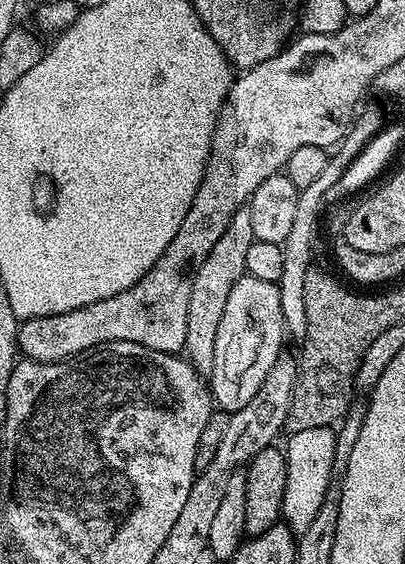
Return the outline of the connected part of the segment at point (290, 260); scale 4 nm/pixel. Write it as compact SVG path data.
M366 109L357 114L354 120L350 122L350 130L346 132L340 144L327 156L326 166L322 174L313 181L308 187L304 187L298 194L296 203L296 215L292 222L292 231L288 231L288 239L282 245L284 251L284 263L280 267L280 279L278 280L278 289L280 293L280 304L283 312L283 327L290 337L294 336L298 343L306 340L308 331L308 310L304 307L304 275L312 268L310 256L314 253L314 236L318 233L318 216L324 210L323 199L324 191L344 175L348 163L364 151L364 147L372 138L378 134L384 127L382 113L378 109Z

